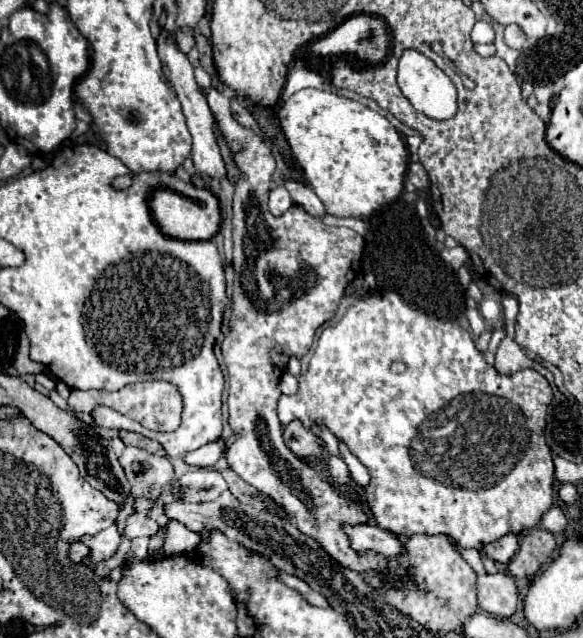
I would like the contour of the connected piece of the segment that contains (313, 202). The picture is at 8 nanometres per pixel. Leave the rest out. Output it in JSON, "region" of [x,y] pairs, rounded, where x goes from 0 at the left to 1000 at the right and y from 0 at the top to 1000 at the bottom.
{"region":[[[491,282],[491,298],[497,301],[501,317],[518,323],[528,335],[535,335],[542,342],[559,339],[559,326],[556,326],[552,313],[535,301],[532,292],[525,292],[518,285],[508,285],[508,282]]]}

